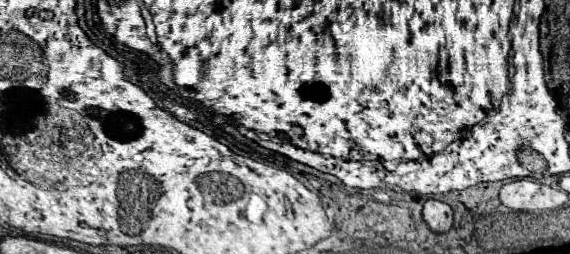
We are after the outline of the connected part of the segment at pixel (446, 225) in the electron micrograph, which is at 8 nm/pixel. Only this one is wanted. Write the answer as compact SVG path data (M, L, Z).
M427 199L423 205L423 219L433 233L447 233L453 223L453 211L443 201Z

